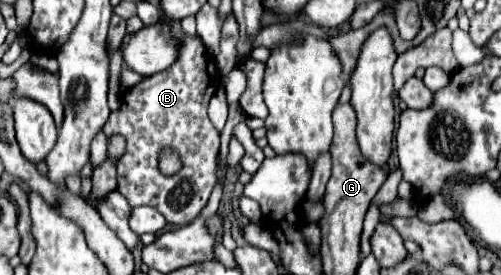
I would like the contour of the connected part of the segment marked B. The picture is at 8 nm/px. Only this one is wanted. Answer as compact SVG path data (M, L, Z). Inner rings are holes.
M168 21L172 31L182 37L182 49L178 61L130 87L122 95L120 111L114 111L104 125L104 135L122 135L126 139L126 151L116 159L118 191L128 199L132 207L150 205L156 207L168 223L188 225L208 203L208 197L216 185L216 155L220 149L218 131L208 119L208 101L220 85L214 57L206 47L192 37L186 37L180 23ZM172 149L186 161L186 169L174 175L160 171L160 151Z

